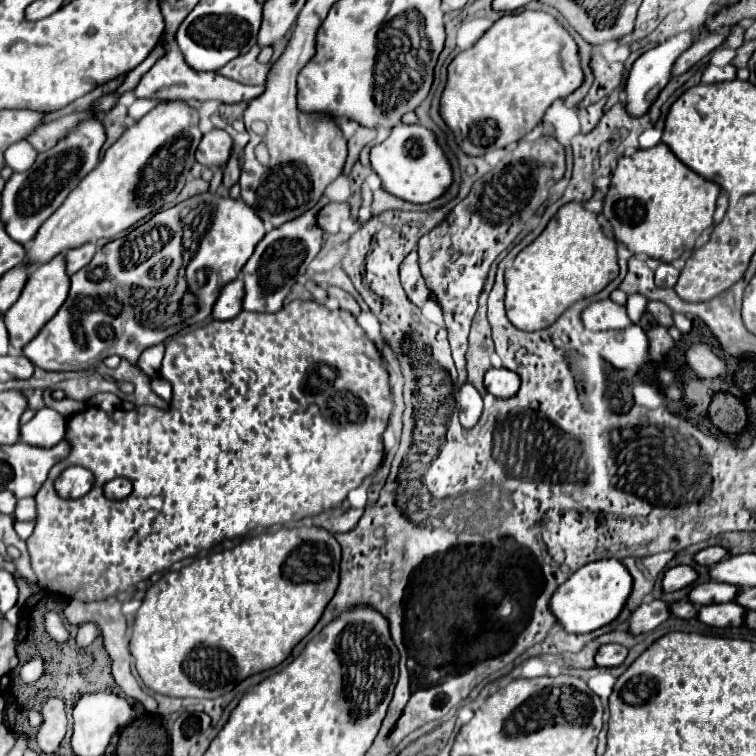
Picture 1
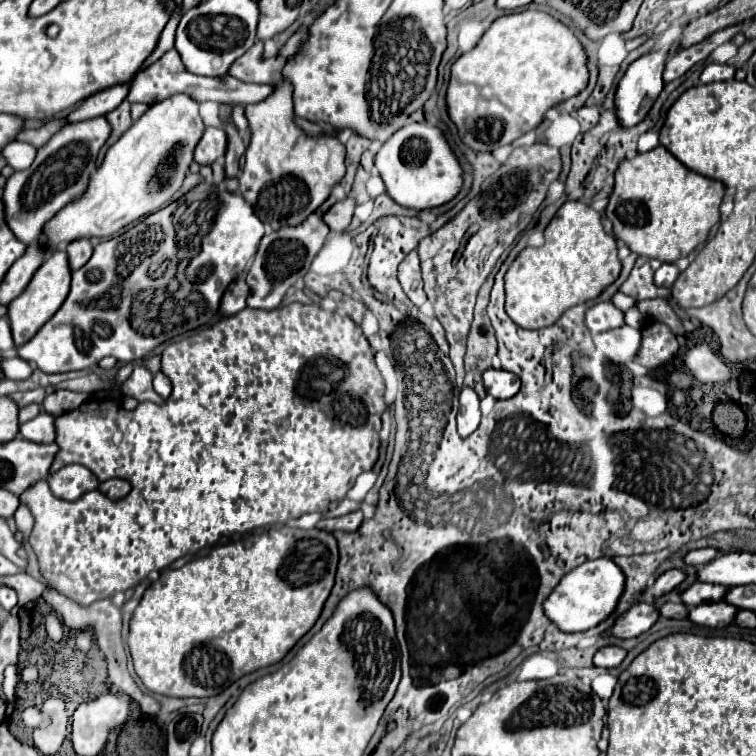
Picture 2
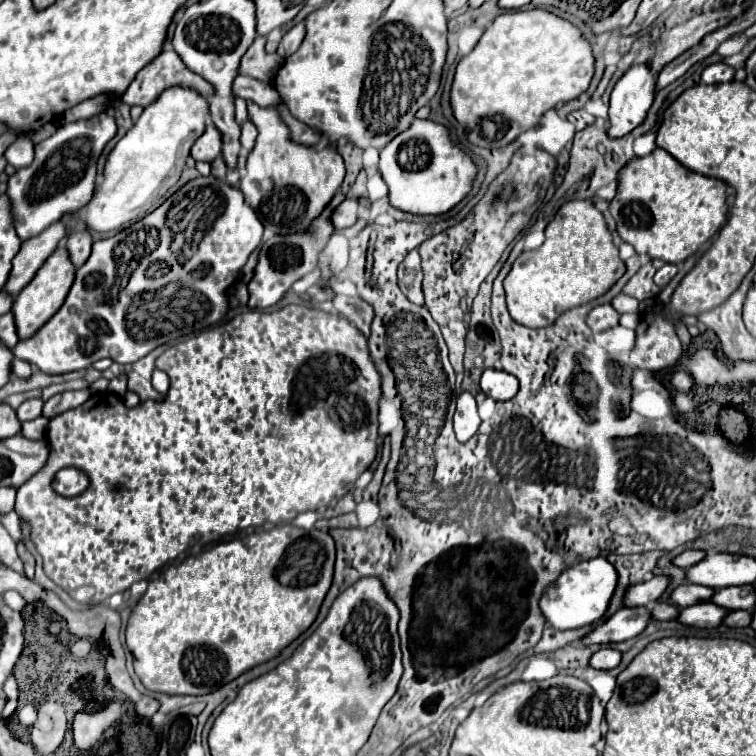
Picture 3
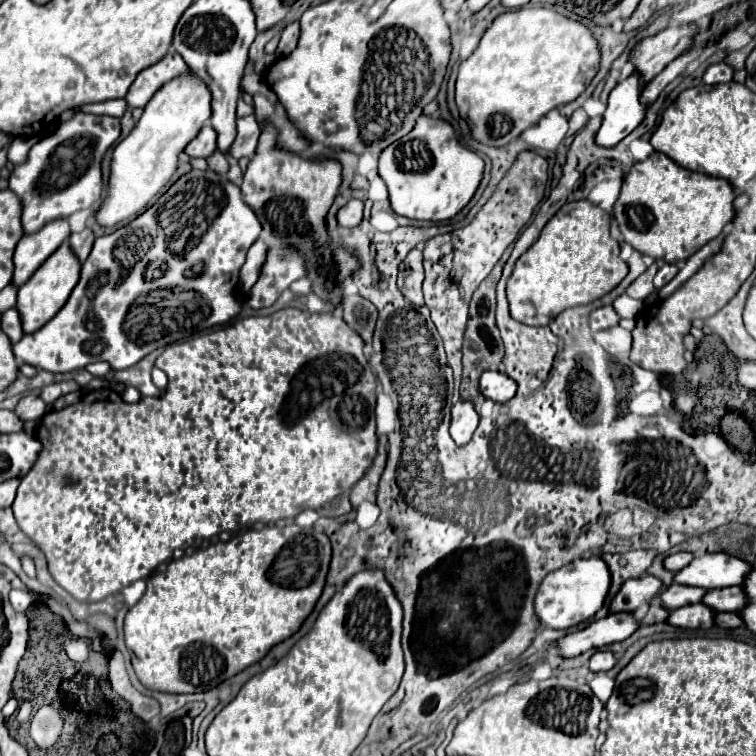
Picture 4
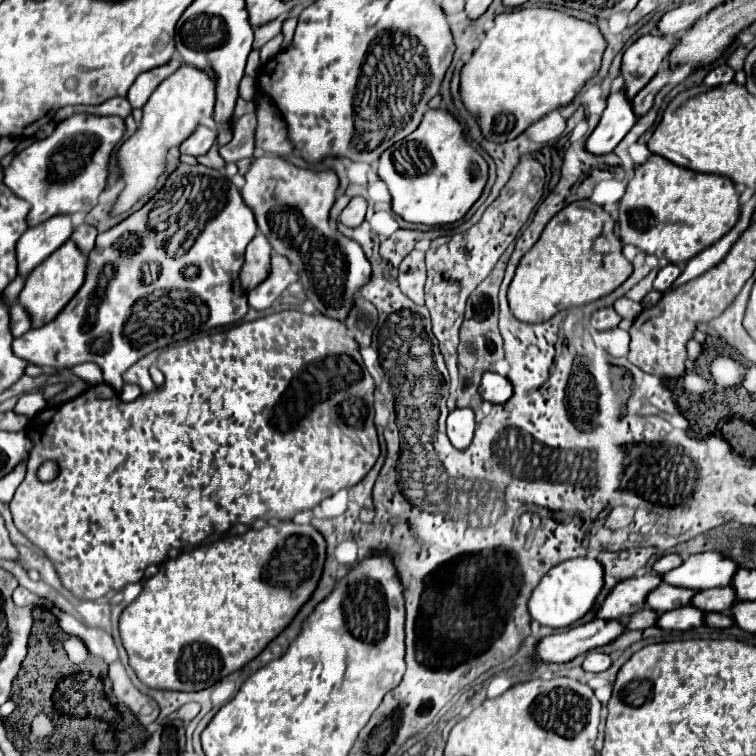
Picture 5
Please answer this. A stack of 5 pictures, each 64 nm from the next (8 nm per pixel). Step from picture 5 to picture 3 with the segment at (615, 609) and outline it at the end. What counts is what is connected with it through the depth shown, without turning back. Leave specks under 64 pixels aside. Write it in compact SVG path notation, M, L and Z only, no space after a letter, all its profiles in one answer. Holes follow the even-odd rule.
M654 576L650 582L642 582L640 586L632 586L628 590L628 598L624 598L624 606L648 606L650 602L658 600L664 590L668 588L670 578L668 576Z

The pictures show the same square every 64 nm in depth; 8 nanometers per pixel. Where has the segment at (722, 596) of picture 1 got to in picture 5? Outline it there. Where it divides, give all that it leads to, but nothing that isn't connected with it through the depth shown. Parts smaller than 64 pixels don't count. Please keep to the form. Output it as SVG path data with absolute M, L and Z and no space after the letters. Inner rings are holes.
M662 582L662 586L652 590L652 594L648 596L648 606L652 610L656 610L658 614L660 612L668 612L668 610L674 610L676 606L692 604L694 594L696 594L696 590L676 588L676 586L670 586L670 584Z

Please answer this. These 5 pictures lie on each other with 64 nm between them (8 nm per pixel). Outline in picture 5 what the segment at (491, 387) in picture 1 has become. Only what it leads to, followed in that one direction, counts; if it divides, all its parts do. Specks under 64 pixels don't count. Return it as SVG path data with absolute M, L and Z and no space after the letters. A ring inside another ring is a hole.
M486 372L482 376L480 394L484 400L488 400L492 404L504 404L512 396L512 382L496 372Z

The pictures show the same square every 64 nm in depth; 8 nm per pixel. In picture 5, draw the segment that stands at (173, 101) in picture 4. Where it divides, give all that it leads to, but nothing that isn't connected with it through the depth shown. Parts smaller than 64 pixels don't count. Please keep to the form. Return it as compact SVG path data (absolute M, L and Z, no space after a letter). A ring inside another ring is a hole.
M186 64L156 88L156 92L144 106L144 116L138 130L118 148L116 158L124 188L120 190L116 202L112 204L110 216L126 214L144 196L152 196L156 192L158 180L166 174L166 158L170 148L174 146L178 148L198 128L202 120L214 114L214 102L216 92L212 86L212 78Z

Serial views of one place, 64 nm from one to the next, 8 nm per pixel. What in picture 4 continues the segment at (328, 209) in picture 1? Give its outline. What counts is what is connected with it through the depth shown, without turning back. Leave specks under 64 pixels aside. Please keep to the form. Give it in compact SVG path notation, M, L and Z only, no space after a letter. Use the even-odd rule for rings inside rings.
M350 198L346 206L342 206L338 210L338 224L340 226L358 226L360 220L362 220L362 208L364 208L364 202L362 200L356 200L356 198Z

